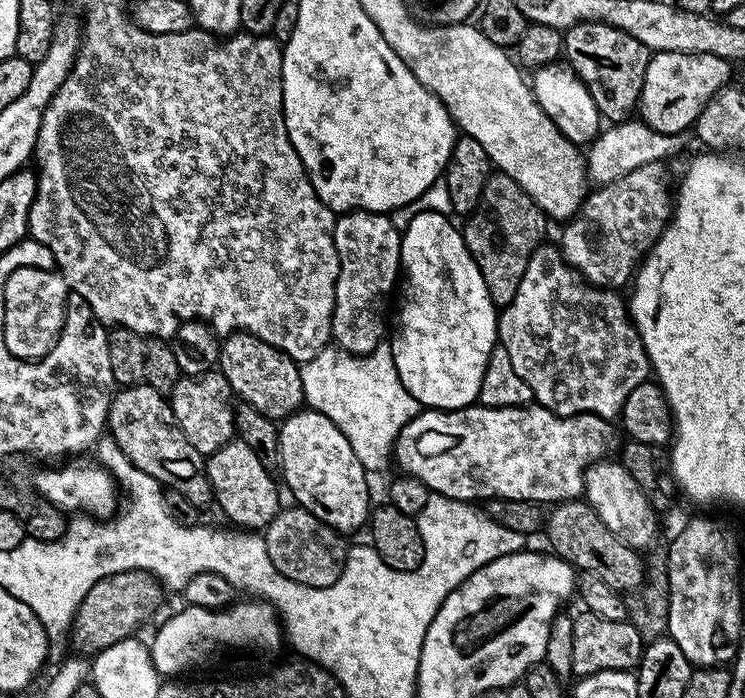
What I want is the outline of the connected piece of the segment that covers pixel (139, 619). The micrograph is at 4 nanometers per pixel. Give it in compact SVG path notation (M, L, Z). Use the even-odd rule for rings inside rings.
M124 571L100 579L82 600L72 621L70 644L80 654L95 654L114 646L114 642L135 637L136 632L156 612L162 602L163 585L148 571Z

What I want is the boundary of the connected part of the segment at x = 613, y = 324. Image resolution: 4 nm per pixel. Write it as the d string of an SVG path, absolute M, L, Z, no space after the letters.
M545 242L536 249L526 266L526 274L522 274L514 302L499 309L498 344L510 354L514 371L530 386L533 401L539 407L549 408L559 416L593 412L603 420L615 421L624 411L630 390L649 379L648 355L632 325L625 297L620 295L619 291L589 284L564 260L555 243Z

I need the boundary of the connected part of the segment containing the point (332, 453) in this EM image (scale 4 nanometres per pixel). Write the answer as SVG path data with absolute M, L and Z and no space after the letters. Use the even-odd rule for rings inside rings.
M301 410L287 416L279 429L279 475L283 487L292 491L296 499L293 501L341 534L356 532L363 524L365 527L374 507L374 501L368 497L370 476L364 471L362 462L358 462L358 454L350 450L346 434L342 434L342 430L338 430L338 426L334 426L326 414L311 410Z

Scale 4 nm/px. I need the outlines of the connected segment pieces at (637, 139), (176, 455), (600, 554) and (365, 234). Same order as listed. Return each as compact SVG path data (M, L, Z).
M638 118L617 121L607 125L589 145L586 152L585 164L588 168L589 179L595 185L609 184L623 174L638 169L639 166L661 163L666 158L682 151L687 137L683 133L676 135L662 134Z
M145 384L121 387L113 395L108 407L106 432L114 438L114 442L118 442L122 454L126 454L126 458L130 458L138 470L150 474L150 478L154 478L164 488L178 490L178 494L197 506L213 503L206 458L198 454L190 442L186 442L186 434L182 434L165 393Z
M583 499L565 500L557 503L546 516L546 532L552 543L551 551L559 559L565 560L581 573L598 574L606 586L610 586L621 594L635 593L644 582L644 565L641 553L635 548L626 546L622 538L618 538L598 518L598 514Z
M353 210L337 215L334 246L338 250L338 282L334 290L332 340L339 351L364 356L385 339L388 299L395 288L397 291L402 276L401 235L401 229L394 226L391 215L382 212Z

